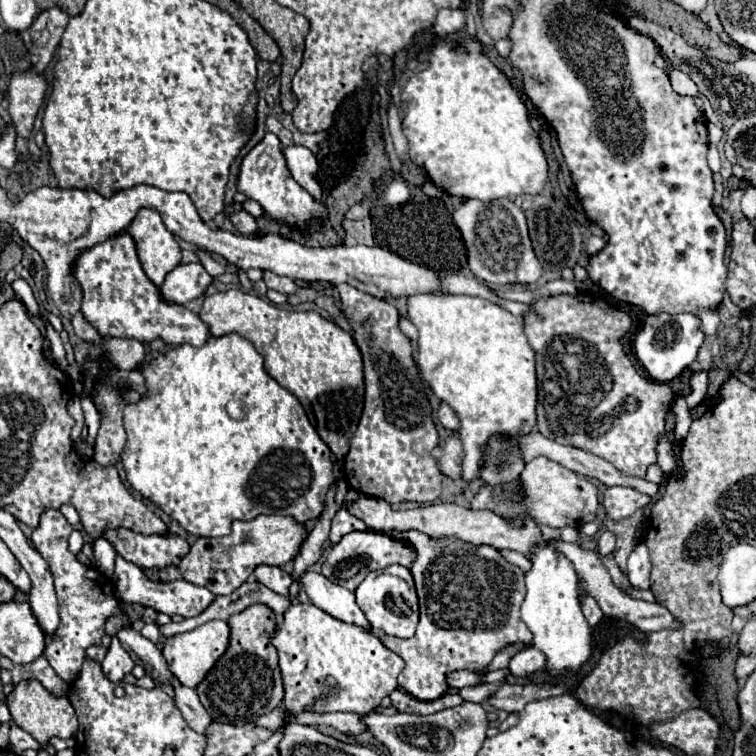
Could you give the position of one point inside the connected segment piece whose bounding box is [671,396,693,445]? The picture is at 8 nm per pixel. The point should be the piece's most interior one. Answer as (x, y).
(683, 416)

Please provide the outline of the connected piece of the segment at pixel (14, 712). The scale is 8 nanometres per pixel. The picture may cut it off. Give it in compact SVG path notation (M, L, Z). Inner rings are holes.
M22 681L14 687L14 691L8 695L6 705L10 709L10 717L12 721L22 727L24 731L28 731L40 745L42 749L48 747L48 741L52 737L60 737L60 739L68 739L76 733L78 729L78 721L74 715L74 709L70 705L70 701L66 697L54 697L50 695L40 681Z

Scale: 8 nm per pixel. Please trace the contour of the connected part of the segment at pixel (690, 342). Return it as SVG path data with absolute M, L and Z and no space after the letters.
M658 313L658 315L648 315L642 329L636 333L632 349L644 371L660 383L668 383L676 379L690 363L696 361L698 349L704 341L704 333L700 329L700 319L690 315L690 313Z

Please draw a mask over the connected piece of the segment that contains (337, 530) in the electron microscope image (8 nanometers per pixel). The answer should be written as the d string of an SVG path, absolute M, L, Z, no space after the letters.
M344 507L338 509L338 513L332 519L332 531L330 531L330 541L338 543L346 533L350 531L366 531L368 527L364 525L364 521L360 521L358 517L352 517L352 513Z

